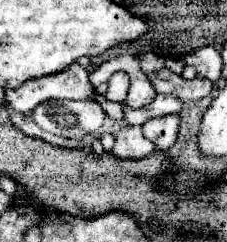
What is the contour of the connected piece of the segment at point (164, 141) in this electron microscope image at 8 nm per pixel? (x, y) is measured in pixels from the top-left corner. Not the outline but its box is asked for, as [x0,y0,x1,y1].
[142,116,180,150]

